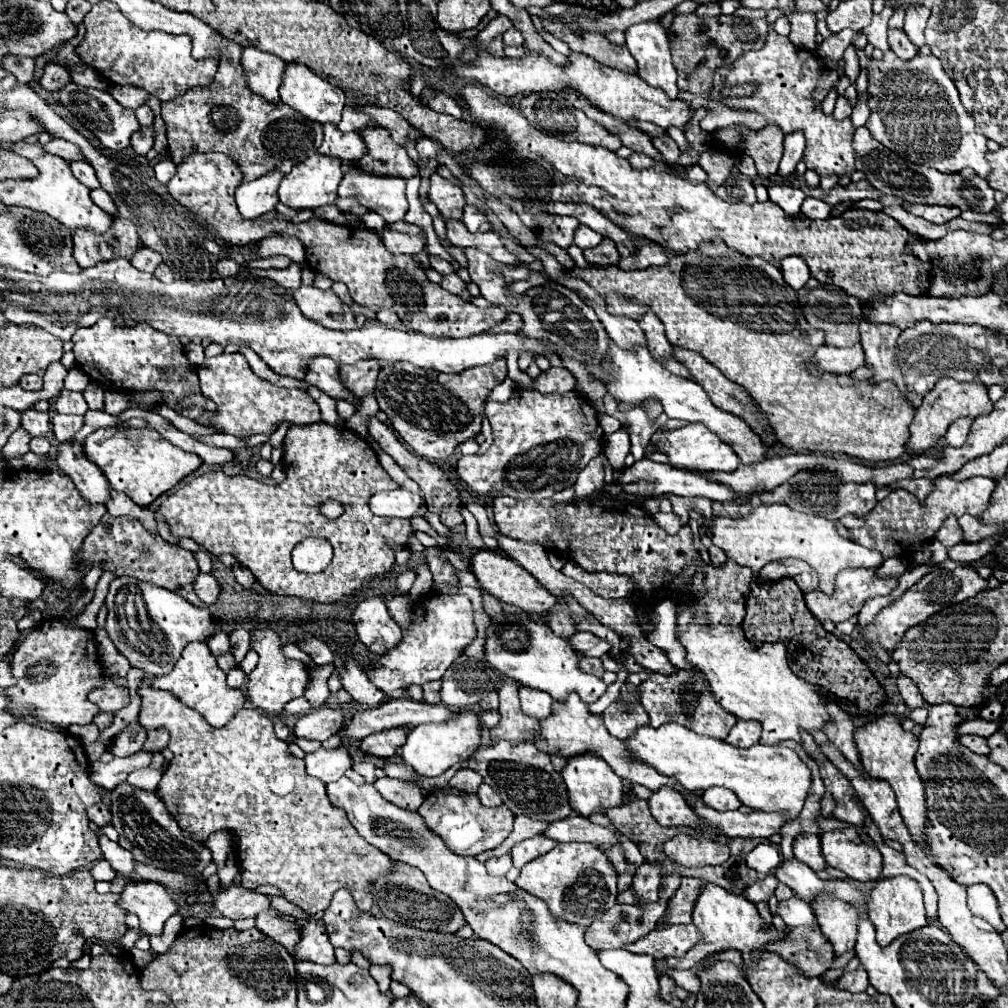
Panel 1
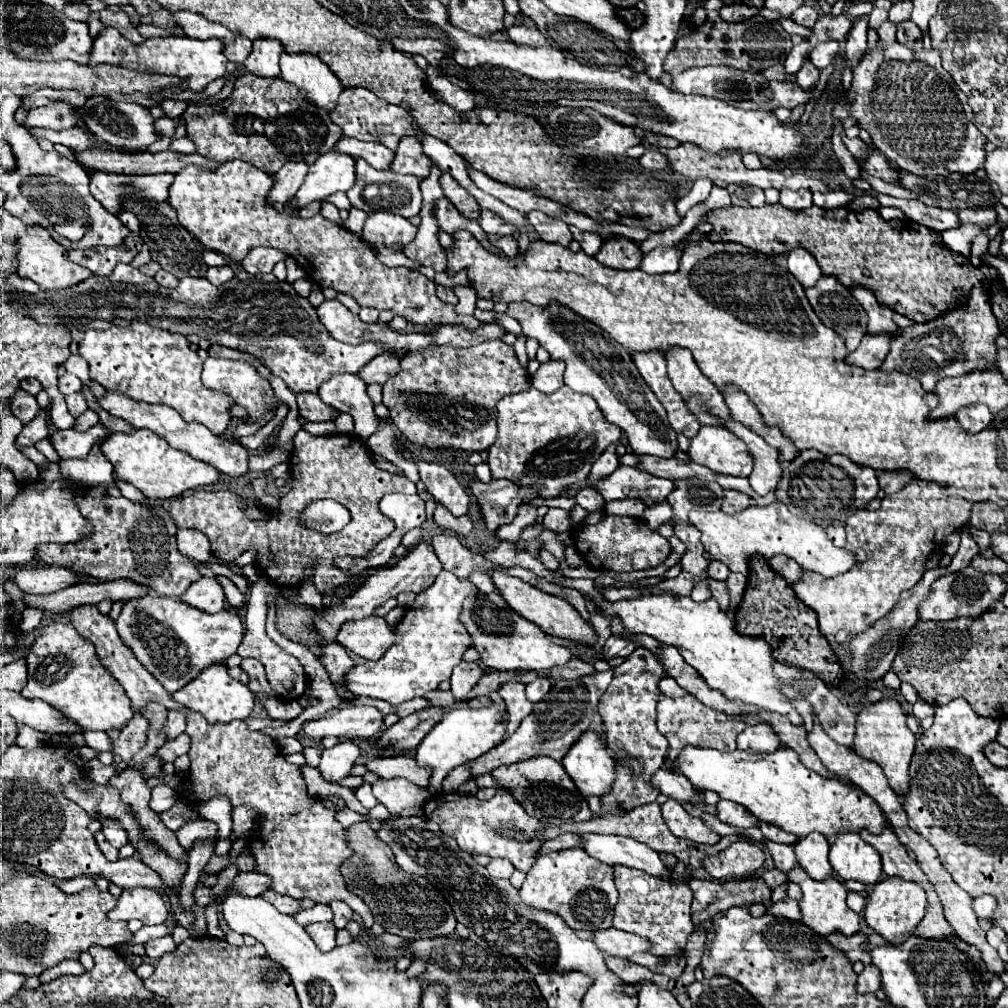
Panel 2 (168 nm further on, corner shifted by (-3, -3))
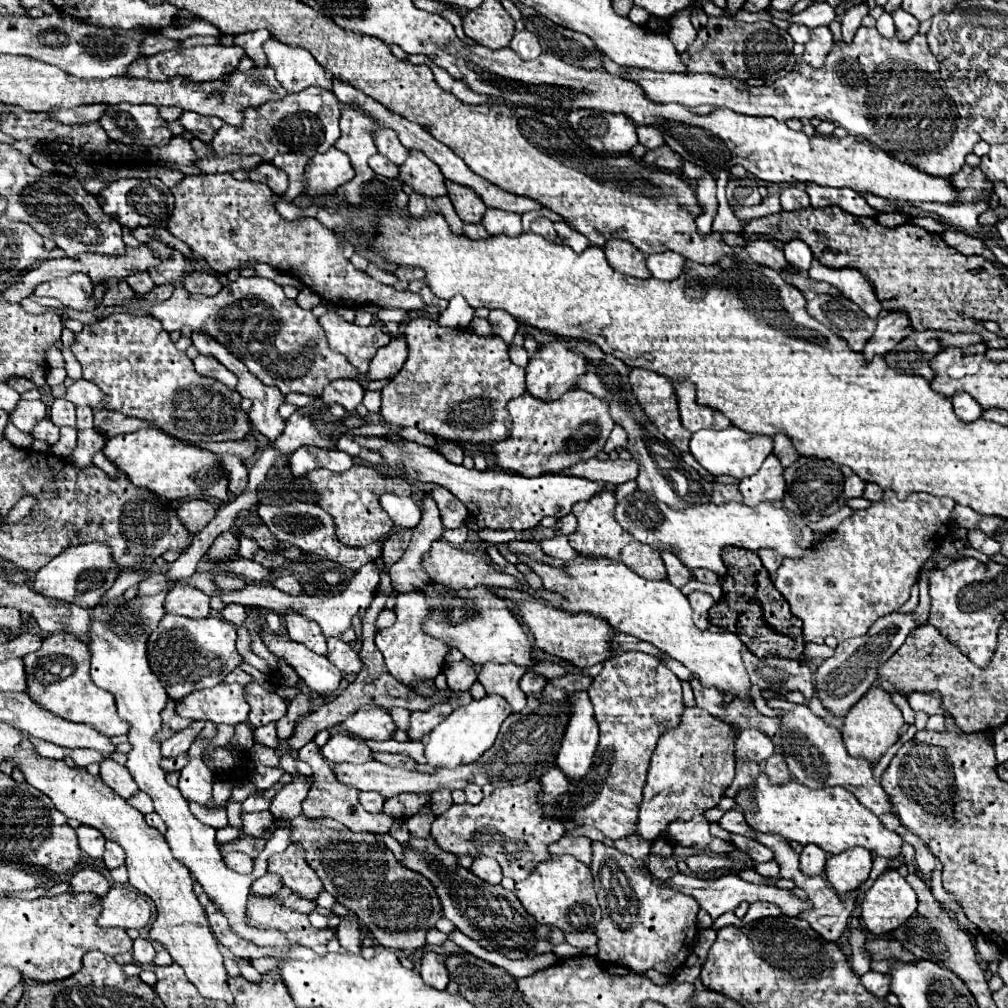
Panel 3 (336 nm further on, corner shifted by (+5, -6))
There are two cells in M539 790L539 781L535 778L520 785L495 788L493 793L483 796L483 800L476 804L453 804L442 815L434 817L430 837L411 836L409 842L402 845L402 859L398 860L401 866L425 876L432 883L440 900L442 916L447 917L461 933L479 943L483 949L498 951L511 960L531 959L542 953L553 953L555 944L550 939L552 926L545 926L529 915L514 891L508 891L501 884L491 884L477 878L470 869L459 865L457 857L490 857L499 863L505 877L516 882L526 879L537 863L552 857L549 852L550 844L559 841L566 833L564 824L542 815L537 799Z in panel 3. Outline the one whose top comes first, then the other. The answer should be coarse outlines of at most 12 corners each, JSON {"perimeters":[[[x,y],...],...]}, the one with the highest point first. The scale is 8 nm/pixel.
{"perimeters":[[[539,781],[495,788],[434,817],[454,855],[526,879],[564,824],[542,815]],[[433,837],[401,866],[425,876],[442,916],[511,960],[553,953],[552,926],[514,891],[477,878]]]}

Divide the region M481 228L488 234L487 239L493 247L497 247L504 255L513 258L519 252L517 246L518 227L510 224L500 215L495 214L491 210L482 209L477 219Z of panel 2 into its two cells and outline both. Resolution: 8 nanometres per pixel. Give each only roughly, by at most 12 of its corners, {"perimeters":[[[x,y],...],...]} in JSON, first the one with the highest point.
{"perimeters":[[[482,209],[477,219],[486,234],[518,235],[518,227],[491,210]],[[489,234],[487,239],[504,255],[513,258],[519,252],[517,237]]]}

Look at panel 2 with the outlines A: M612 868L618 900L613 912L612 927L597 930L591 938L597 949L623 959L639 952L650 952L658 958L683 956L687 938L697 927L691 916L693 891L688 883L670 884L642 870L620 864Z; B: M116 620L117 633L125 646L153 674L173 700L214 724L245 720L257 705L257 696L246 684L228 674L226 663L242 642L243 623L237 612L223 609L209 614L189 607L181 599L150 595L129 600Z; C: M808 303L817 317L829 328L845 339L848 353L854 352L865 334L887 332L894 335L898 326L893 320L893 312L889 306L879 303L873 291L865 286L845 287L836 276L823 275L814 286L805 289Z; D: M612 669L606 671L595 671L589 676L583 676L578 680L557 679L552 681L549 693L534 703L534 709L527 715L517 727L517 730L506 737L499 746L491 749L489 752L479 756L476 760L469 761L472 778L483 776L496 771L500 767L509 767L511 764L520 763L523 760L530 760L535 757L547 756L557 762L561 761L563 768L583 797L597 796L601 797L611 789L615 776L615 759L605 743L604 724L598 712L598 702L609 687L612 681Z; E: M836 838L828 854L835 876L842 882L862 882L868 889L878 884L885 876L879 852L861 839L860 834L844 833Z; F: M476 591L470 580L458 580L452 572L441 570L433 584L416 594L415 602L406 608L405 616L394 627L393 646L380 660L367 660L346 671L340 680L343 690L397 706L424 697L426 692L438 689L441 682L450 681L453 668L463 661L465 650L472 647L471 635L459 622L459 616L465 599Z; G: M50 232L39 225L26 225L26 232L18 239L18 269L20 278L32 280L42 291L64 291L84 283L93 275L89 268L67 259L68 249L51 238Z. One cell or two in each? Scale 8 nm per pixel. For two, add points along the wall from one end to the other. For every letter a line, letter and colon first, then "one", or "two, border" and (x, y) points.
A: two, border (611, 927), (616, 927), (644, 938), (649, 944), (650, 951)
B: two, border (225, 665), (215, 663), (207, 667), (172, 695)
C: two, border (849, 287), (850, 294), (867, 316), (866, 330), (868, 332)
D: two, border (604, 738), (596, 731), (586, 730), (559, 760)
E: one
F: one
G: one

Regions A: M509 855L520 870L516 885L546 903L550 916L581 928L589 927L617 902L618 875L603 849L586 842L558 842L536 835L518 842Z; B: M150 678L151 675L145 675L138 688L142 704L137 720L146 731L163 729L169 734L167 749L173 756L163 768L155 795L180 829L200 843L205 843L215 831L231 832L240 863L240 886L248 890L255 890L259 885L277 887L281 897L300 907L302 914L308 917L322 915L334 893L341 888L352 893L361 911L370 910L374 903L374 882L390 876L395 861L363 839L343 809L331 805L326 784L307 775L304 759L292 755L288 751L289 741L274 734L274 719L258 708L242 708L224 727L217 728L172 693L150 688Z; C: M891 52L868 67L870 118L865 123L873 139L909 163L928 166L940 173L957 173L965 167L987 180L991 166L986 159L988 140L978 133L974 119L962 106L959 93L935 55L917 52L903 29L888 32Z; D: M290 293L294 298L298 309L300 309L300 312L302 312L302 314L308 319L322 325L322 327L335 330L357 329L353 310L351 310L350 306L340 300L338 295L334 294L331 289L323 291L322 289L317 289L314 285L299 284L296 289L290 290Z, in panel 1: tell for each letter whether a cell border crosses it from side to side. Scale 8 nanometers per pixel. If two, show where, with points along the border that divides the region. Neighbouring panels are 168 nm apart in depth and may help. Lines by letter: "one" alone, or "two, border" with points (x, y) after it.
A: two, border (558, 842), (550, 850), (526, 862), (519, 869)
B: one
C: two, border (891, 52), (904, 60), (908, 60), (917, 53)
D: one

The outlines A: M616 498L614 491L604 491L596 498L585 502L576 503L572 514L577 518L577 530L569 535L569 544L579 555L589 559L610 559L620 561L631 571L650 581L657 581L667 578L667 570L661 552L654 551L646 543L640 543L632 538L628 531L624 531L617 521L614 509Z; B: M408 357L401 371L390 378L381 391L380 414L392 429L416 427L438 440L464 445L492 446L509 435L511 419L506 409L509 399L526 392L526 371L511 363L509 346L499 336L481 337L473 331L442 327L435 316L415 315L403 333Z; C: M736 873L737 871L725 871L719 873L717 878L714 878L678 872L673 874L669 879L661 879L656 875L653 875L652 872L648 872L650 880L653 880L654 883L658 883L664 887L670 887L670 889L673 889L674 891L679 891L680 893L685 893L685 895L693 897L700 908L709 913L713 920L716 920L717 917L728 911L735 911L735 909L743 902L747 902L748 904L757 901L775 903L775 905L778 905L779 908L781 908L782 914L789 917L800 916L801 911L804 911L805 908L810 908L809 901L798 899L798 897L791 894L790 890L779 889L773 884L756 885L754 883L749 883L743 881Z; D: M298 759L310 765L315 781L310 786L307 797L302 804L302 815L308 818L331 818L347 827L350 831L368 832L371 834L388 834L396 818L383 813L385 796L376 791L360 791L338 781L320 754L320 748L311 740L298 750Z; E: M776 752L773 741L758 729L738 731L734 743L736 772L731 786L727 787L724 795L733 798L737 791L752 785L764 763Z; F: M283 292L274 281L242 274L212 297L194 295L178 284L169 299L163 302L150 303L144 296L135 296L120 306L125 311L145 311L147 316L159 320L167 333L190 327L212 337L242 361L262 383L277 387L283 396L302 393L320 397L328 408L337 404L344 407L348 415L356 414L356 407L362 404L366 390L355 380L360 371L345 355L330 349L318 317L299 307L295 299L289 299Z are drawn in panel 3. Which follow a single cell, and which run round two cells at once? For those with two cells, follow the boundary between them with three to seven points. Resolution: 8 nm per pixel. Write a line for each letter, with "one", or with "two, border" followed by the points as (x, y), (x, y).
A: one
B: one
C: one
D: two, border (360, 792), (358, 800), (366, 810), (369, 812), (382, 812)
E: two, border (736, 760), (753, 761), (761, 767)
F: two, border (354, 379), (333, 379), (322, 389), (320, 396)

